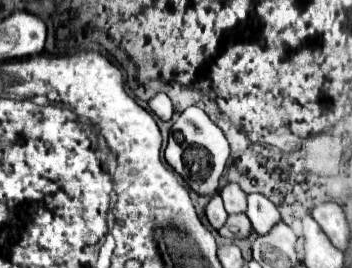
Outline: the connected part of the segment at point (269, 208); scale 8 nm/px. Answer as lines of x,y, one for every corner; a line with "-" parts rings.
260,193
248,195
246,215
248,215
248,219
250,219
250,223
258,235
268,235
272,231
272,227
282,221
276,205

